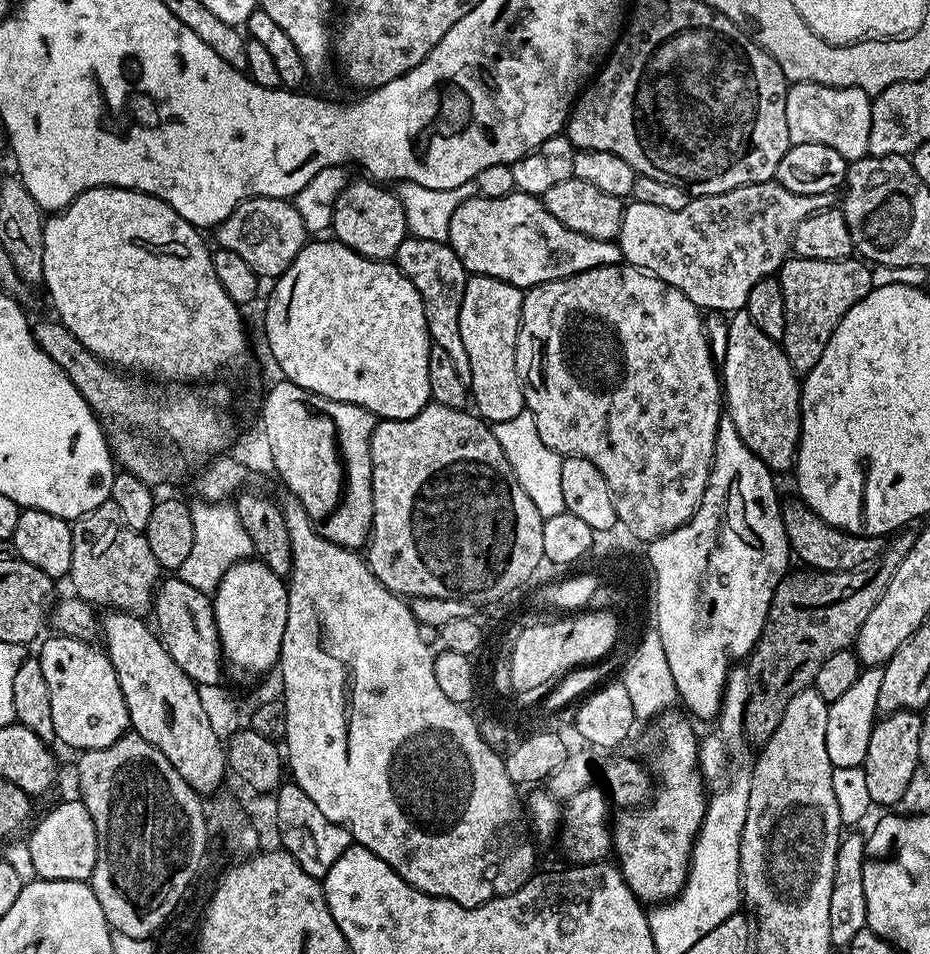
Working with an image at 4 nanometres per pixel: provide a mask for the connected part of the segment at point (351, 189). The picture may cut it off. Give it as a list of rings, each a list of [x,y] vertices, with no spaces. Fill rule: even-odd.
[[[368,178],[363,179],[353,179],[344,187],[342,194],[338,194],[338,202],[334,202],[332,211],[331,235],[366,258],[391,261],[398,246],[402,246],[410,234],[406,210],[399,195],[393,189],[392,192],[388,189],[391,187]]]

